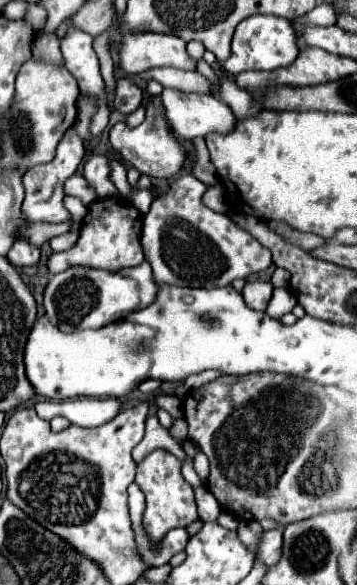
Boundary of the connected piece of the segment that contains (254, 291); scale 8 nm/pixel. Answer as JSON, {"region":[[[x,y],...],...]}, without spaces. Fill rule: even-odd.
{"region":[[[247,282],[245,288],[243,288],[243,300],[249,308],[253,310],[265,310],[269,300],[271,300],[271,294],[273,294],[273,284],[271,282]]]}

